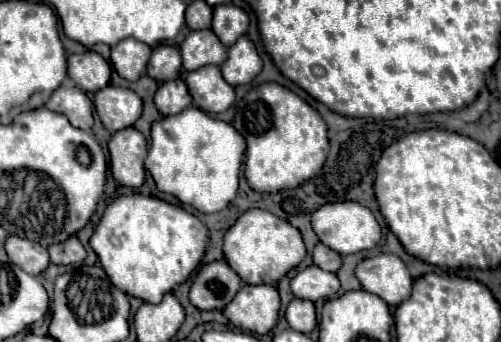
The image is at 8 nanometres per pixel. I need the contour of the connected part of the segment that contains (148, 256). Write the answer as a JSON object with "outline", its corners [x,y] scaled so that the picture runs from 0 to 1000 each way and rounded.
{"outline":[[[240,573],[208,614],[180,719],[236,848],[315,889],[327,860],[371,825],[395,784],[415,713],[415,667],[387,626],[307,573]]]}

